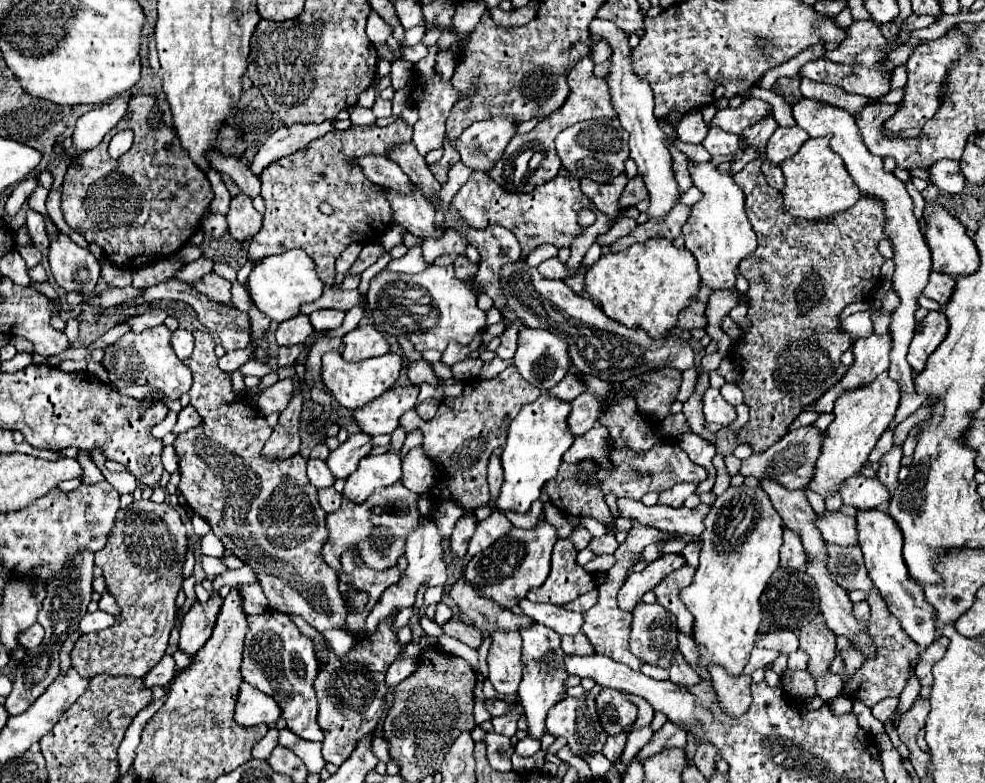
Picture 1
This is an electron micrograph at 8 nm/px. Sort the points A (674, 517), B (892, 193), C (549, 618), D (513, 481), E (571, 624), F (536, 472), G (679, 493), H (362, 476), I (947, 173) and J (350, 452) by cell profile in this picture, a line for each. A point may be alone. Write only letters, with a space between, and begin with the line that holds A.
A
B
C E
D F
G
H
I
J

